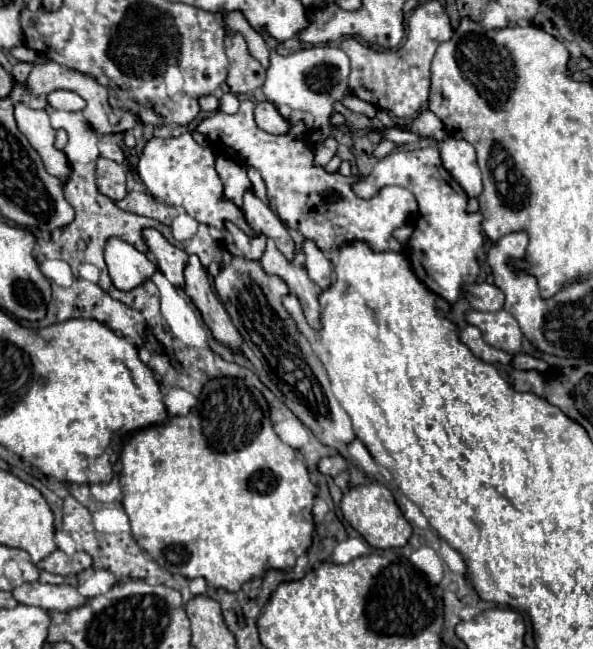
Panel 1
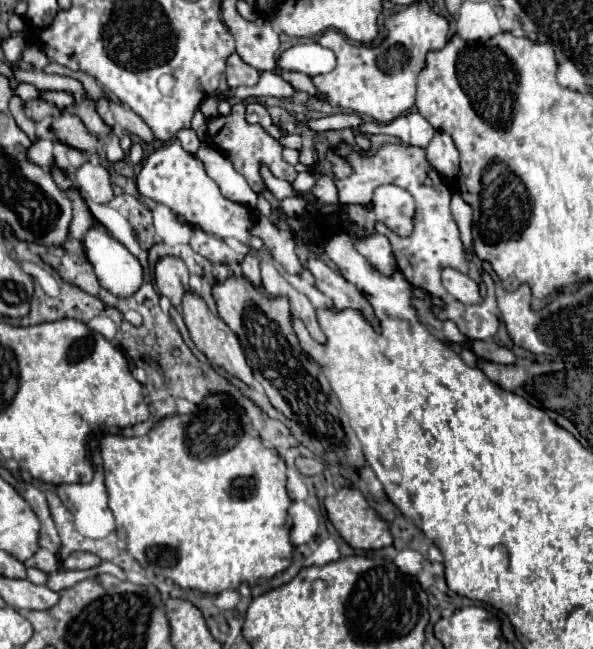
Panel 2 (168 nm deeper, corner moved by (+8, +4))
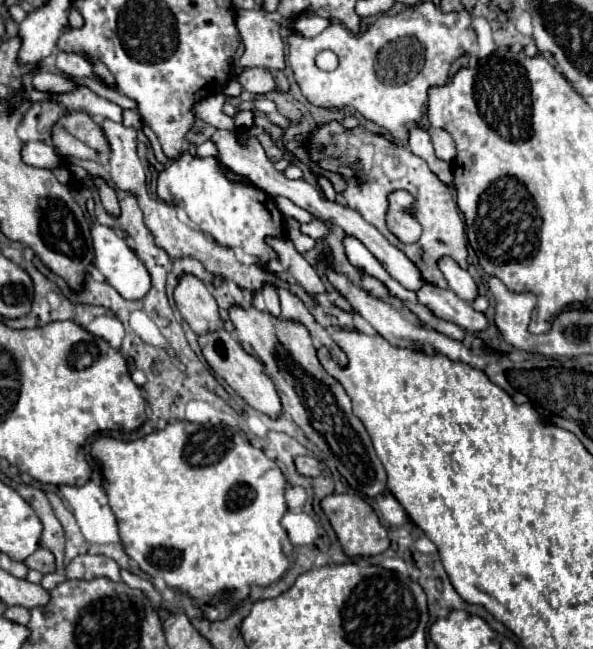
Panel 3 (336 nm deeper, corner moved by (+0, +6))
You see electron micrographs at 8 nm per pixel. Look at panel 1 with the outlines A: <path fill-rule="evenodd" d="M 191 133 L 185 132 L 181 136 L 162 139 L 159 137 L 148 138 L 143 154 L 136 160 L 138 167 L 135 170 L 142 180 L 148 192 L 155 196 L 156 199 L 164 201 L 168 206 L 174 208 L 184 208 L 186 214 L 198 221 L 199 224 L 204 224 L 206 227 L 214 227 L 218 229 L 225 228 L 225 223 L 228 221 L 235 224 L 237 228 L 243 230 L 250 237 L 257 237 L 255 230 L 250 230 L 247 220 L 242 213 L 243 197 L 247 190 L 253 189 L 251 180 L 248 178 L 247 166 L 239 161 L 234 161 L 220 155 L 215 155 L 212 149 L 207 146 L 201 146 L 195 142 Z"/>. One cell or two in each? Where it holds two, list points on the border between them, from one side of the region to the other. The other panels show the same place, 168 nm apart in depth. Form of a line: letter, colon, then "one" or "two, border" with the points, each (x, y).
A: two, border (216, 156), (214, 169), (223, 185), (223, 195), (240, 207)

